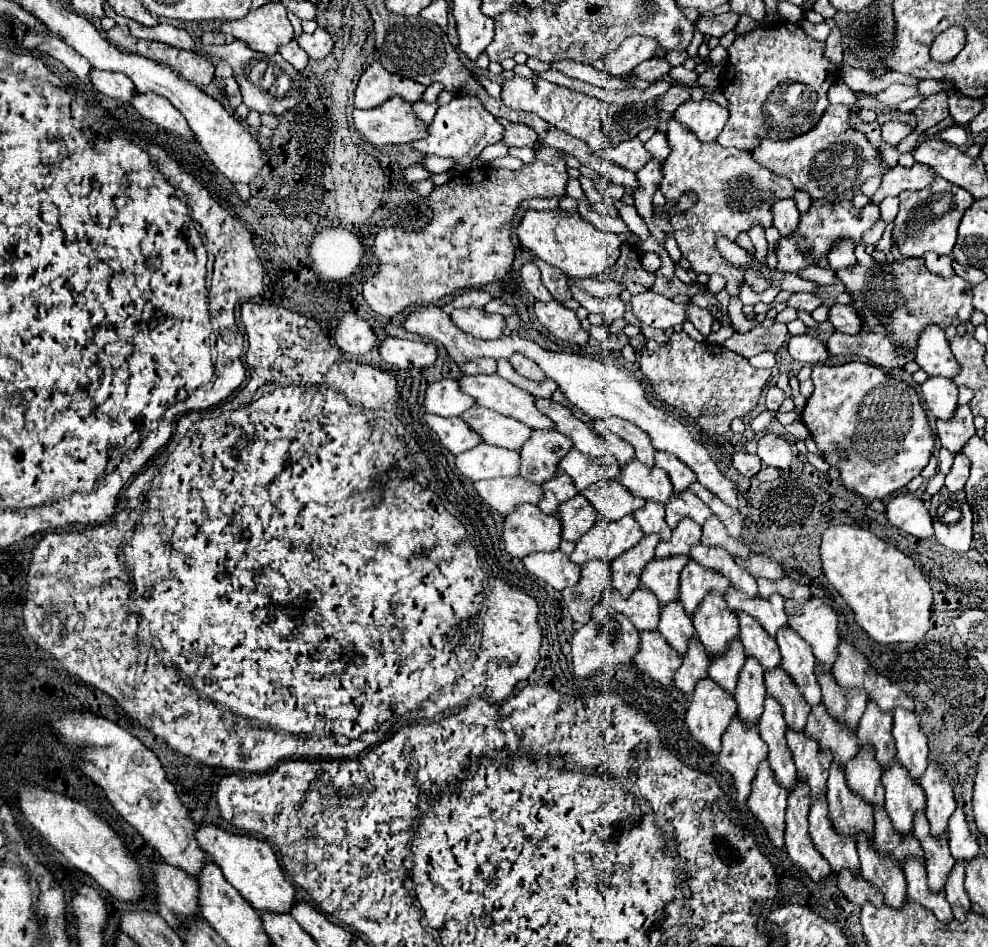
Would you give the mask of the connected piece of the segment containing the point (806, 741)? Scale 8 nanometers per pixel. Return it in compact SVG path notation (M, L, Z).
M788 730L786 740L794 754L798 778L810 784L812 796L822 794L826 790L824 786L826 786L828 768L830 768L832 758L828 758L828 754L824 754L820 746L812 742L812 738L808 738L806 734L796 734L796 730Z

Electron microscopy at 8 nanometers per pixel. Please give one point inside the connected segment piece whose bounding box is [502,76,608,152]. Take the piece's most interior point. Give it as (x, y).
(580, 115)

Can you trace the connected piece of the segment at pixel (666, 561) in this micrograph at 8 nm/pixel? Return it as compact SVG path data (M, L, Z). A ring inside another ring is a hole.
M686 554L680 556L668 556L668 558L654 558L648 562L648 566L640 574L642 586L646 586L650 592L656 594L660 604L668 604L678 598L678 580L680 572L686 566L690 558Z

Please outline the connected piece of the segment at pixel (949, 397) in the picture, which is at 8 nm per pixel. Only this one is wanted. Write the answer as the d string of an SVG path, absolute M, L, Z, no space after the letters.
M942 376L928 378L922 386L922 396L926 406L932 410L932 414L940 420L952 420L956 408L958 408L958 388L954 382Z

